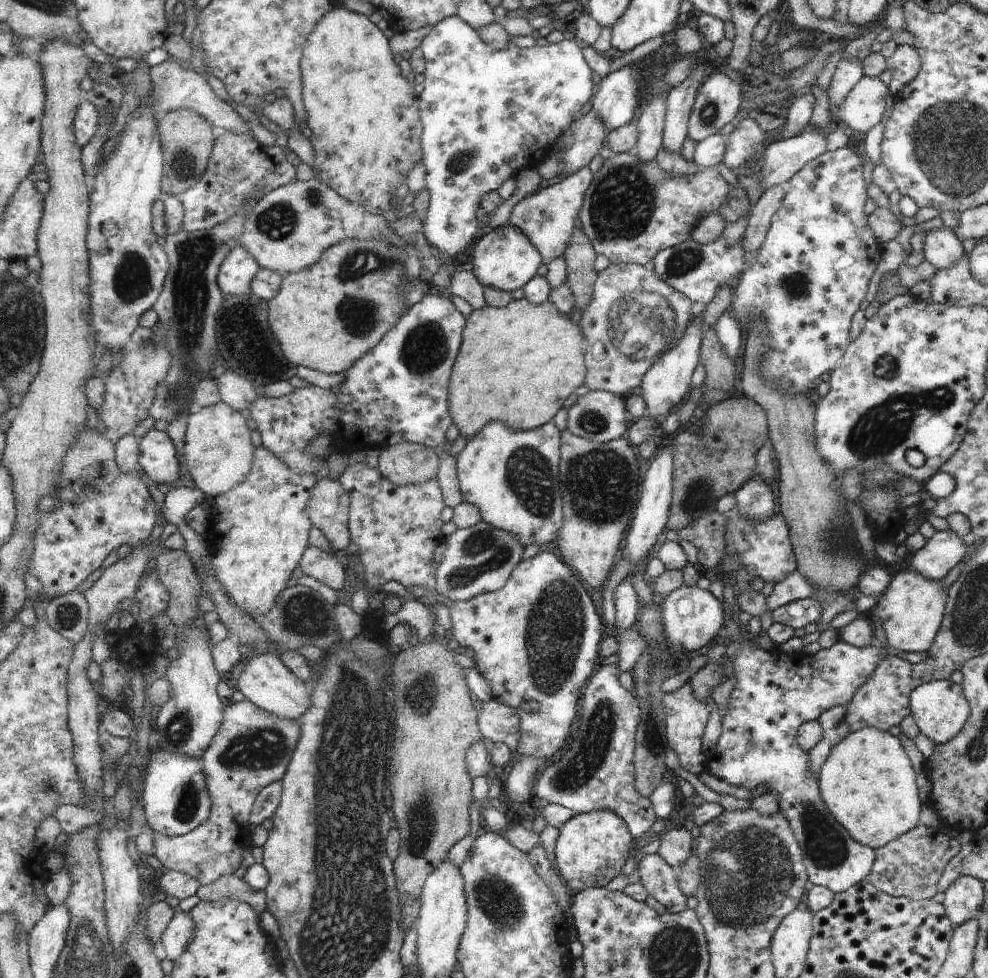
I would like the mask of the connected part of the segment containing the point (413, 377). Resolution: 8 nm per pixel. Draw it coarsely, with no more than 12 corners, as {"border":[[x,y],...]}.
{"border":[[425,296],[338,388],[250,409],[260,444],[318,472],[353,454],[437,449],[469,318]]}

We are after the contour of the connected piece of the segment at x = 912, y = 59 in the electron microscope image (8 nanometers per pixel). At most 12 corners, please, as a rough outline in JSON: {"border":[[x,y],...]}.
{"border":[[899,44],[886,62],[892,72],[888,90],[895,97],[917,76],[920,56]]}

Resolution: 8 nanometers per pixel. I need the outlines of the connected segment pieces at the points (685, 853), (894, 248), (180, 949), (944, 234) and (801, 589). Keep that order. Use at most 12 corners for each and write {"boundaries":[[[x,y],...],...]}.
{"boundaries":[[[694,827],[662,836],[659,854],[680,870],[694,853]],[[896,238],[881,243],[880,264],[865,298],[875,301],[882,274],[896,271],[909,254]],[[178,910],[162,955],[180,960],[190,950],[197,926],[190,911]],[[952,229],[924,234],[924,256],[948,270],[964,256]],[[796,570],[766,599],[773,611],[812,598],[816,588]]]}

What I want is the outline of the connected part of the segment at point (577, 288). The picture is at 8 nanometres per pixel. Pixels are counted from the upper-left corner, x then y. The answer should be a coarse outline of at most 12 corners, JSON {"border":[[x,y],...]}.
{"border":[[582,227],[570,248],[567,282],[583,312],[594,300],[598,253]]}

